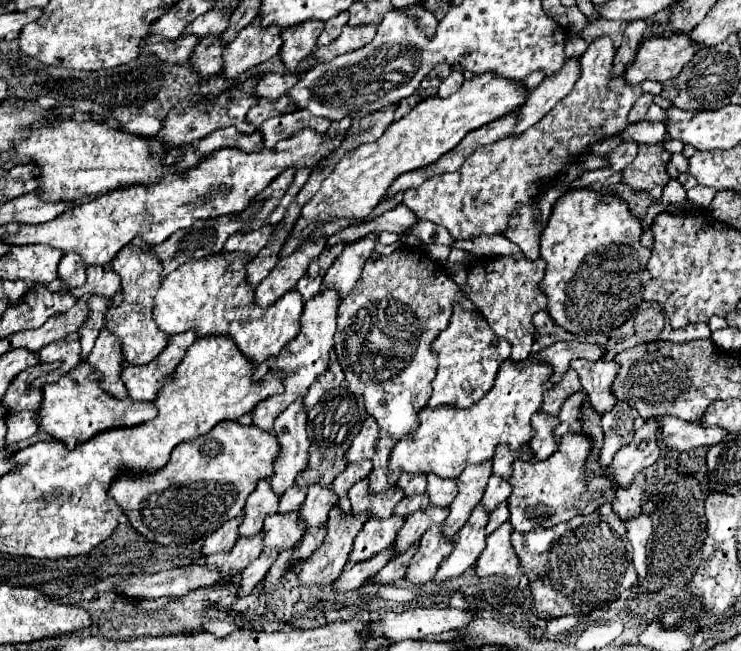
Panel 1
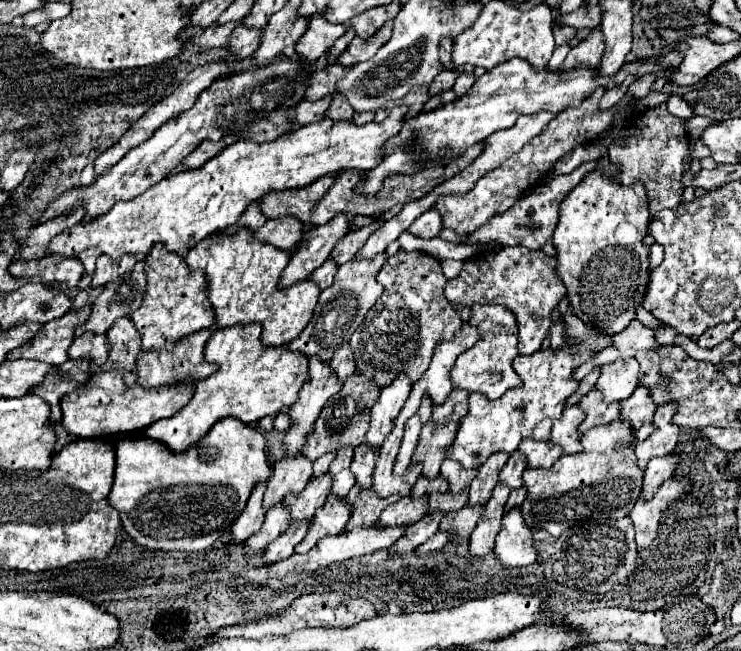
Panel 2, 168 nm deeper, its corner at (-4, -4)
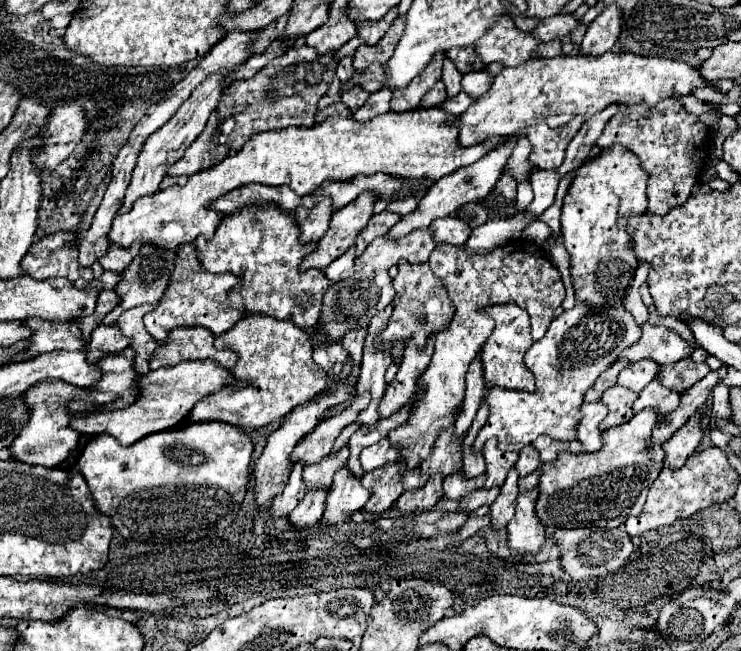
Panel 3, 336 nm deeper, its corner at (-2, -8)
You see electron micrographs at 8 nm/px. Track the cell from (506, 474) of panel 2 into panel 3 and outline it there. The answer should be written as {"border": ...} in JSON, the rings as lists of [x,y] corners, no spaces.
{"border":[[[529,444],[529,446],[523,446],[521,452],[519,452],[519,460],[515,462],[515,470],[519,472],[519,476],[527,476],[531,474],[533,470],[537,470],[541,466],[541,460],[539,460],[539,452]]]}

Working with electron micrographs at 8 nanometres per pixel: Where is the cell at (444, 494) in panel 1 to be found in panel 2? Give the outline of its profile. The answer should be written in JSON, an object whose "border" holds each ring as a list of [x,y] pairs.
{"border":[[[445,458],[443,464],[441,464],[441,476],[449,482],[449,488],[453,492],[459,492],[459,490],[467,490],[469,488],[471,480],[477,476],[477,468],[467,470],[461,464],[457,464],[457,460]]]}

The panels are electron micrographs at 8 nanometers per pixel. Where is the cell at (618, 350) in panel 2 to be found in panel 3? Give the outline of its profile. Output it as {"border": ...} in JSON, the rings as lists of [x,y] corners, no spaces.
{"border":[[[641,326],[641,338],[631,344],[631,348],[625,348],[619,354],[619,360],[637,362],[643,358],[655,360],[657,364],[671,364],[681,358],[687,358],[691,354],[691,346],[679,338],[673,330],[667,330],[665,326]]]}

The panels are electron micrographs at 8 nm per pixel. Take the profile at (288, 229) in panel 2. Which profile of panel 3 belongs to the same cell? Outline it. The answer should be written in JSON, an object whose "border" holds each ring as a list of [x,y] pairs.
{"border":[[[323,200],[313,210],[297,208],[295,210],[297,228],[301,234],[301,242],[317,242],[329,226],[331,220],[331,200]]]}

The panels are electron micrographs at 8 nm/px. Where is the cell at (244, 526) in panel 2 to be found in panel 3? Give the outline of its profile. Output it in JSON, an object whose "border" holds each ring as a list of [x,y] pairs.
{"border":[[[345,382],[335,384],[335,388],[331,390],[331,396],[319,398],[317,402],[307,402],[307,404],[303,404],[303,406],[297,406],[297,408],[289,414],[289,418],[283,422],[283,426],[281,426],[279,430],[275,430],[275,432],[269,436],[267,446],[265,446],[261,458],[255,462],[255,470],[253,470],[253,482],[255,482],[255,486],[253,486],[253,498],[255,498],[255,508],[257,508],[257,510],[269,506],[269,502],[285,488],[287,476],[289,476],[289,454],[293,452],[295,444],[297,444],[307,432],[311,432],[311,430],[319,424],[319,420],[325,416],[325,410],[329,410],[331,406],[337,406],[337,404],[341,404],[341,402],[345,402],[345,400],[347,400],[347,386],[345,386]]]}

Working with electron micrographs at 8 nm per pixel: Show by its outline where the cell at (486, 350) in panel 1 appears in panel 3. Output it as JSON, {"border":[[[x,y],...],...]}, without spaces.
{"border":[[[503,304],[485,308],[485,312],[495,320],[495,330],[487,338],[485,346],[481,348],[481,364],[483,364],[483,382],[493,384],[507,390],[535,390],[533,374],[525,368],[523,356],[531,348],[531,332],[529,332],[529,314],[527,310],[519,308],[517,304]]]}

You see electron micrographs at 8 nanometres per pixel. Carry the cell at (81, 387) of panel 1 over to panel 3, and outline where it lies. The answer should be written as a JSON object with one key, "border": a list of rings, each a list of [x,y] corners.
{"border":[[[199,360],[199,362],[179,362],[177,366],[167,366],[159,370],[151,370],[137,378],[137,400],[121,410],[113,412],[91,412],[81,418],[73,418],[71,426],[83,436],[97,436],[97,434],[111,434],[123,446],[131,446],[133,442],[141,440],[143,436],[169,430],[183,422],[189,410],[199,402],[203,396],[217,392],[225,384],[233,384],[233,376],[229,370],[221,368],[213,360]]]}

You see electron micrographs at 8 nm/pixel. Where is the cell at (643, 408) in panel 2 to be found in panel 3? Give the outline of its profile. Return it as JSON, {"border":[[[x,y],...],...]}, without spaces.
{"border":[[[653,380],[651,384],[647,384],[641,390],[641,394],[635,400],[633,408],[635,408],[635,412],[639,412],[643,408],[653,408],[661,416],[667,416],[669,412],[673,412],[679,406],[679,396],[681,394],[677,394],[677,392],[661,386],[657,380]]]}

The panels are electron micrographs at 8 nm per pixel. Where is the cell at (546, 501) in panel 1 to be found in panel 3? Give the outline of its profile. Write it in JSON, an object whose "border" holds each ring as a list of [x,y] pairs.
{"border":[[[641,410],[627,424],[619,424],[615,428],[605,430],[603,448],[599,452],[593,454],[561,452],[553,464],[543,464],[539,486],[537,486],[539,498],[535,502],[537,518],[549,528],[585,528],[585,526],[615,528],[623,524],[629,516],[633,516],[633,508],[635,508],[635,516],[639,516],[647,498],[647,490],[663,468],[663,450],[661,450],[661,458],[657,458],[653,456],[653,448],[649,444],[651,430],[659,420],[661,418],[653,410]]]}

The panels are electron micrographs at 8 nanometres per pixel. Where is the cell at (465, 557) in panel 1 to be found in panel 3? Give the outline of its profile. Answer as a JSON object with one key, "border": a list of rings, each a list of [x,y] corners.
{"border":[[[511,470],[507,474],[505,484],[501,486],[501,492],[497,500],[491,504],[491,528],[493,530],[503,530],[507,522],[513,518],[515,512],[515,498],[517,498],[517,470]]]}

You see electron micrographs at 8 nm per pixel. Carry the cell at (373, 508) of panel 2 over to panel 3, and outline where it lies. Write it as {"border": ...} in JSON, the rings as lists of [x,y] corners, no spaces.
{"border":[[[387,464],[375,472],[363,474],[361,484],[371,490],[371,498],[363,506],[361,512],[369,514],[383,514],[393,506],[393,502],[407,490],[423,488],[425,478],[419,478],[419,468],[403,474],[403,466]]]}

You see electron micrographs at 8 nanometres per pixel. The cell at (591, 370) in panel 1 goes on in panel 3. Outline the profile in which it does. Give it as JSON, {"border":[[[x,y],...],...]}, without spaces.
{"border":[[[639,360],[639,362],[631,362],[627,368],[623,368],[619,372],[617,384],[631,388],[633,392],[641,392],[657,374],[657,364],[653,360]]]}

